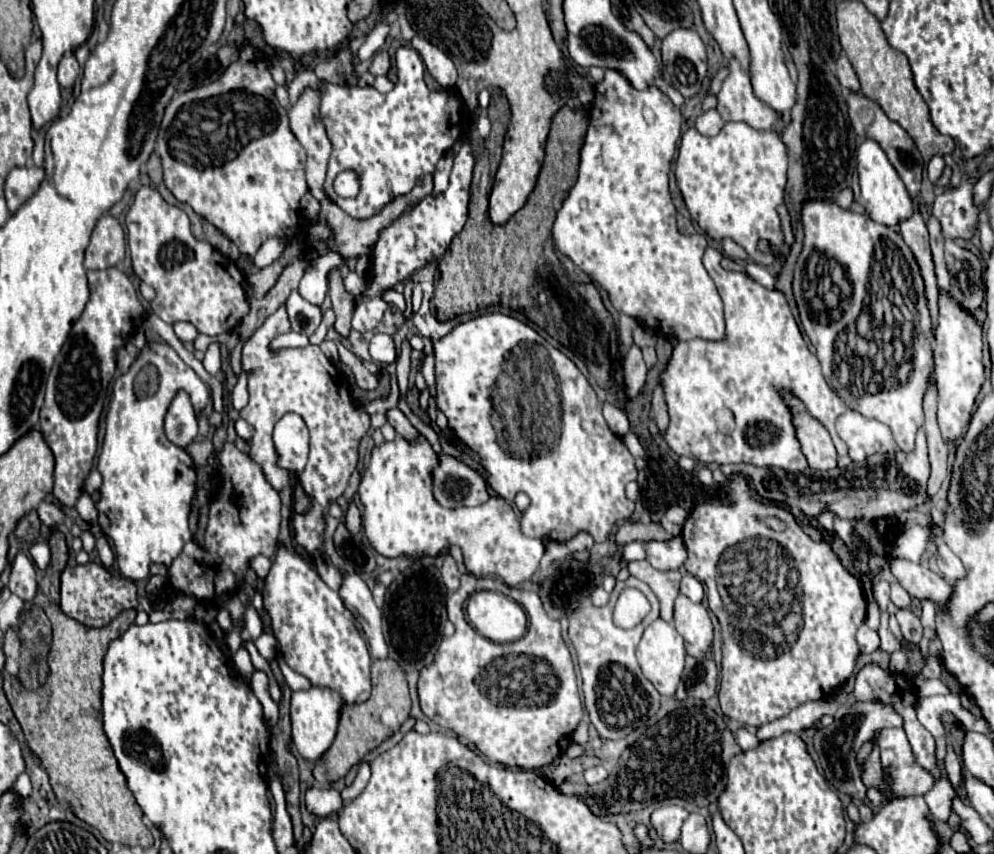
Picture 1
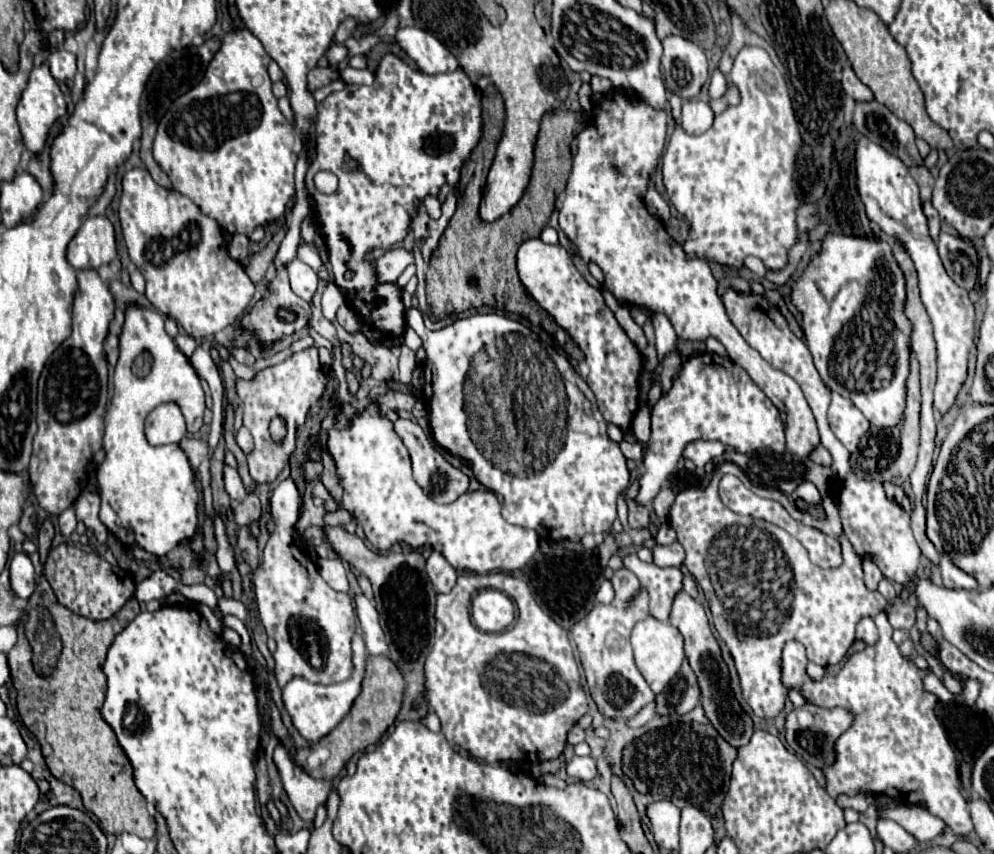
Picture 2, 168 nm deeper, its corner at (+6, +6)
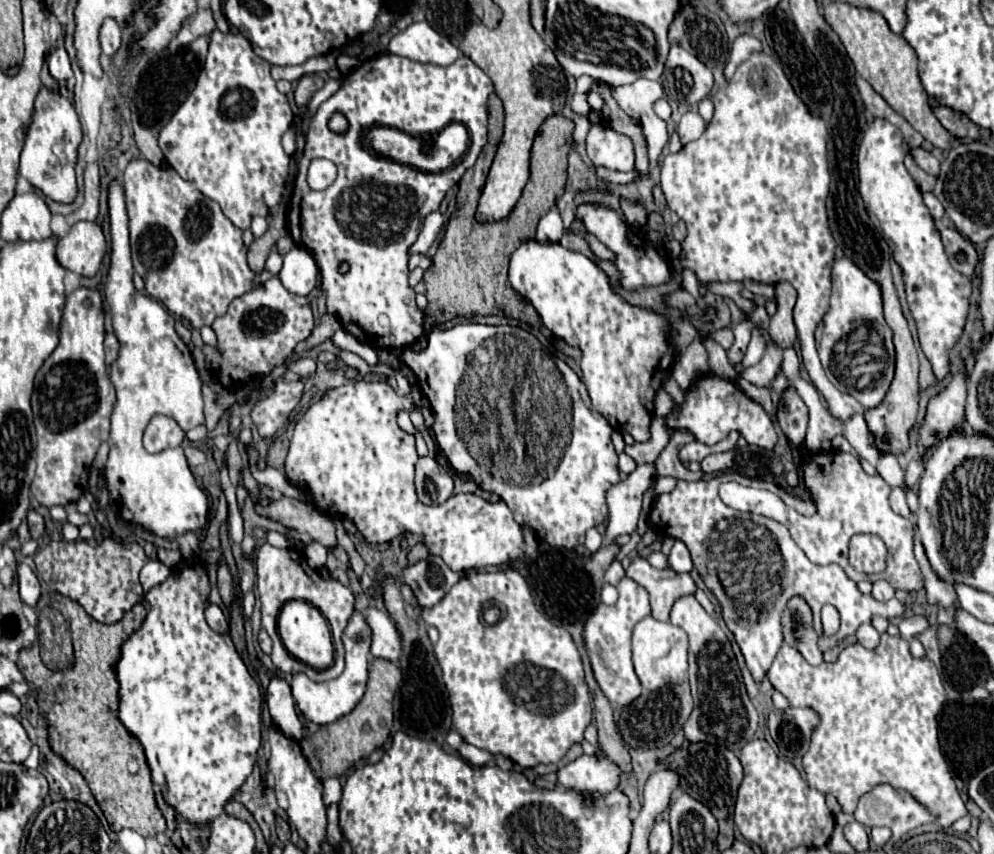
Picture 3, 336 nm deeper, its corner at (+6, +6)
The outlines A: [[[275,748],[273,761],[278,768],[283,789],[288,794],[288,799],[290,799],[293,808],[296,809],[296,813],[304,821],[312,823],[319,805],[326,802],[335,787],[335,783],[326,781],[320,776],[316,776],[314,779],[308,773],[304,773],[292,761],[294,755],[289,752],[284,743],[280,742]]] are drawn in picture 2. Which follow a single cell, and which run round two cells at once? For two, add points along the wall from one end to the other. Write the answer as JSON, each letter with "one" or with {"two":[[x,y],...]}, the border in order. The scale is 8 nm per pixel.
{"A":"one"}

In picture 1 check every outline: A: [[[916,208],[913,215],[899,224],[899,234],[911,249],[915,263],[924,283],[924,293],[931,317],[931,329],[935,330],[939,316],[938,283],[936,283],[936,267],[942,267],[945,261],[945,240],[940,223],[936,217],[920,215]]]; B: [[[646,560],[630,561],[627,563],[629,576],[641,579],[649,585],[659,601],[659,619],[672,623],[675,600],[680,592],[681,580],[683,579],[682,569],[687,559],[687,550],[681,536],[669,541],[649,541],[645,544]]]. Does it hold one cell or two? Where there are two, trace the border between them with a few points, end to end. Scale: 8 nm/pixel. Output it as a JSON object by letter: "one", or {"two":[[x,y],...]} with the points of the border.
{"A":{"two":[[926,217],[924,221],[928,232],[928,244],[933,263]]},"B":{"two":[[646,560],[660,570],[678,569],[681,571]]}}

